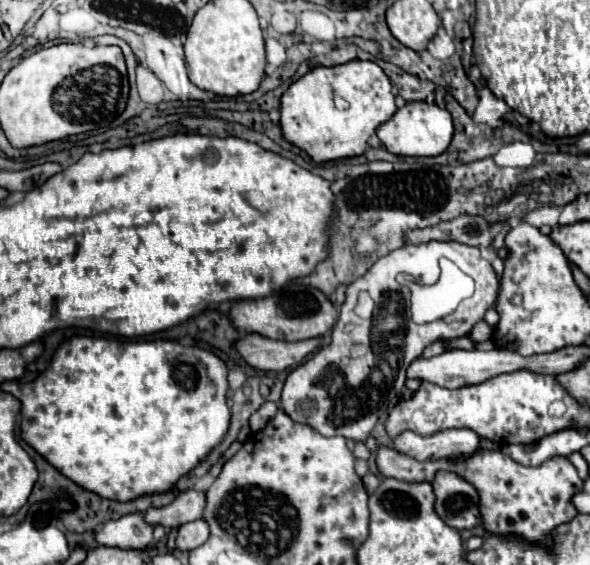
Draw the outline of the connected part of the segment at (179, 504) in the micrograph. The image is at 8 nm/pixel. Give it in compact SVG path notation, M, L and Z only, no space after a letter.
M185 491L171 505L159 509L147 509L143 521L149 525L163 525L165 529L177 529L189 521L201 519L205 507L205 493Z

